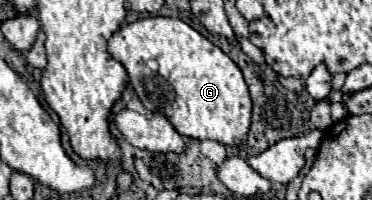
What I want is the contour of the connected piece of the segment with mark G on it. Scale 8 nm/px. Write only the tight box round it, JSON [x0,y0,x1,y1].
[109,17,251,145]

